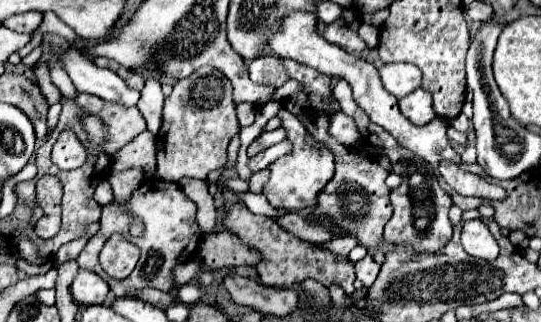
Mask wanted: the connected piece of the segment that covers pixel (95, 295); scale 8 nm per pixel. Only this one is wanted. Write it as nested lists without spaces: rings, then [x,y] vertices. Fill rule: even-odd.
[[[79,268],[77,276],[71,284],[71,296],[75,302],[79,302],[83,306],[103,304],[107,294],[109,294],[109,284],[101,276]]]

